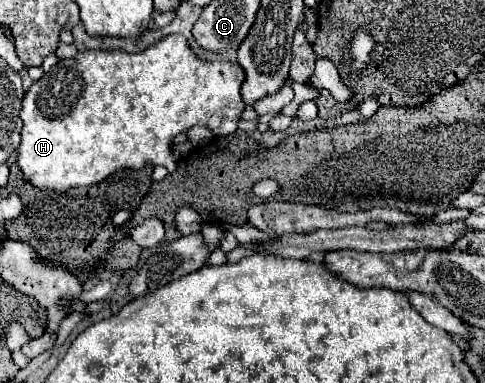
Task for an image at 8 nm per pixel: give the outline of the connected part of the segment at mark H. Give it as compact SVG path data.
M168 35L162 41L158 41L156 45L144 49L142 53L124 53L124 51L86 51L86 53L78 53L74 59L64 59L58 61L48 73L44 73L40 77L40 81L36 81L24 95L22 99L22 111L20 111L20 119L24 121L22 127L22 143L18 149L18 167L24 175L24 179L28 183L32 183L36 189L48 189L48 191L68 191L70 187L90 187L96 185L100 181L104 181L106 177L110 177L112 173L116 173L118 169L142 169L146 163L152 165L164 165L170 173L176 169L176 157L170 151L170 145L174 141L174 137L178 133L188 131L194 125L206 125L208 129L212 129L214 135L232 135L238 129L238 121L240 121L240 113L244 111L244 101L240 95L240 85L244 81L244 71L238 63L228 63L228 61L202 61L198 59L190 47L188 41L182 35Z

